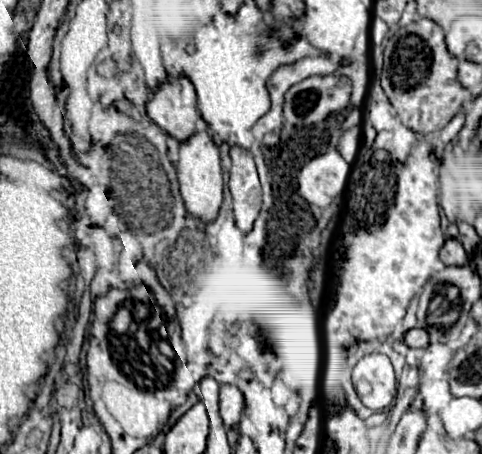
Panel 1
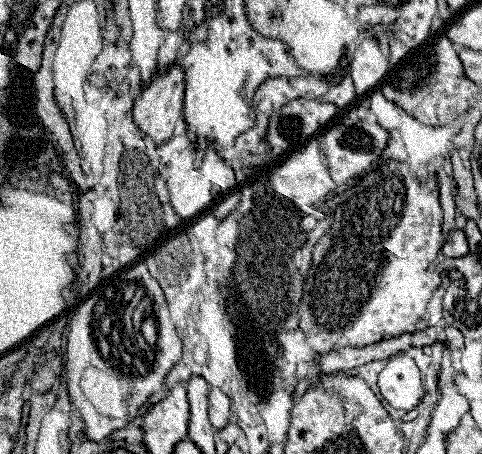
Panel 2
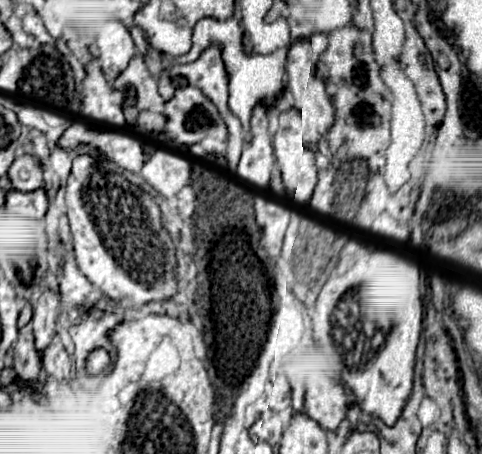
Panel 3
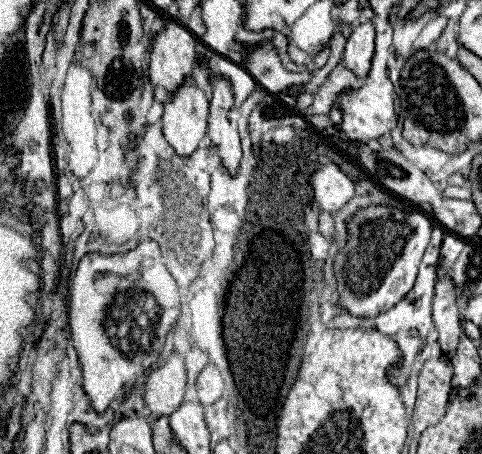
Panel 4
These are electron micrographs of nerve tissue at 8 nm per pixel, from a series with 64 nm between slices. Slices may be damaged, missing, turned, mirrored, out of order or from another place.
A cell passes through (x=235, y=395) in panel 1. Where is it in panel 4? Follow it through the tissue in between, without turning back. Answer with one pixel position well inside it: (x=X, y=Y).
(x=209, y=387)

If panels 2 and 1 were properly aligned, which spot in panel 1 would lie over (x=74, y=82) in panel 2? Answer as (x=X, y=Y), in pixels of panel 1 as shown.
(x=78, y=69)

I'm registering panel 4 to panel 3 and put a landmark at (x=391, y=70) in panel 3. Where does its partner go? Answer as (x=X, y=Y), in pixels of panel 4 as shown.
(x=95, y=31)

